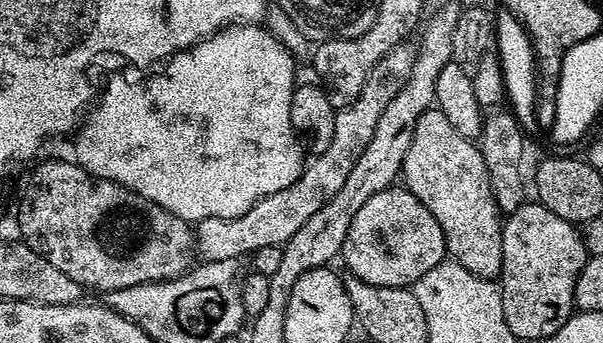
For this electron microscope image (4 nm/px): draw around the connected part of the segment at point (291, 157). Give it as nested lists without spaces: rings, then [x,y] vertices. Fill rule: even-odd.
[[[227,25],[215,35],[208,35],[205,39],[201,39],[187,51],[177,51],[155,71],[158,72],[148,76],[143,83],[110,83],[107,85],[102,100],[99,103],[97,100],[89,108],[84,122],[73,136],[73,139],[75,138],[73,162],[96,177],[104,177],[108,181],[116,181],[116,185],[124,185],[132,189],[132,193],[160,205],[160,209],[168,209],[168,213],[186,220],[191,225],[197,225],[199,221],[208,217],[220,217],[221,219],[240,217],[248,213],[248,209],[252,209],[256,201],[272,193],[280,193],[280,189],[288,189],[292,181],[301,177],[304,170],[302,143],[298,140],[300,135],[294,128],[289,112],[296,88],[294,59],[290,56],[289,49],[272,32],[265,31],[262,25]]]

